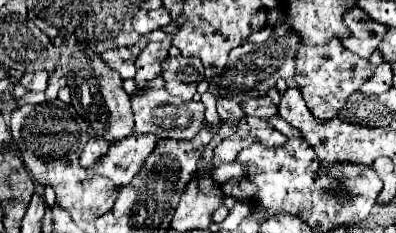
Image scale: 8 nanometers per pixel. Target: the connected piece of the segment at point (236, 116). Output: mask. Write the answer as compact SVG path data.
M228 98L217 99L216 106L218 114L224 122L229 118L230 121L235 122L246 116L246 112L242 112L242 106Z

